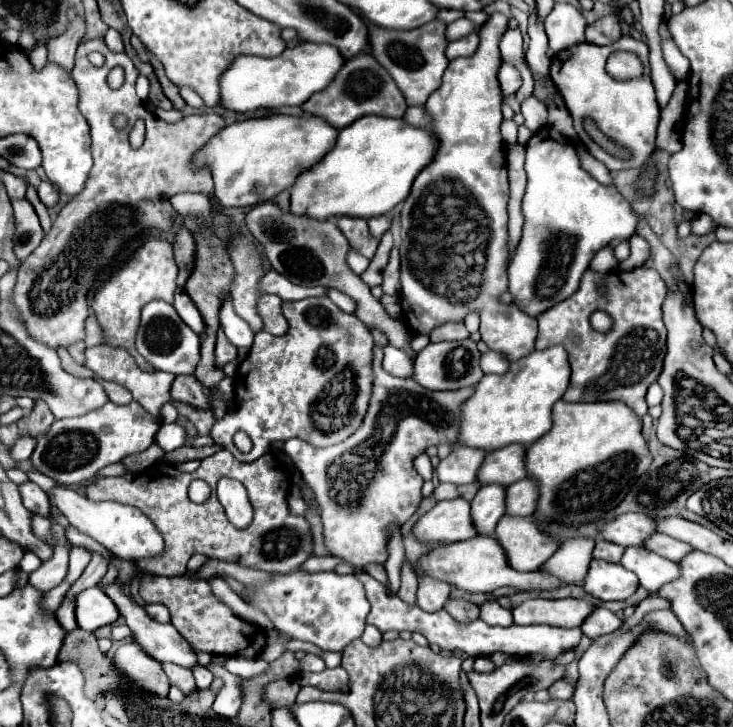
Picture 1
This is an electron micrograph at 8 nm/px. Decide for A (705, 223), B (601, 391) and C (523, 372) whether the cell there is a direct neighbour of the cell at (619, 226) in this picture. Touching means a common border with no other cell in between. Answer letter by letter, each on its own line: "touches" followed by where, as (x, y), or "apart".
A: apart
B: touches (564, 298)
C: apart

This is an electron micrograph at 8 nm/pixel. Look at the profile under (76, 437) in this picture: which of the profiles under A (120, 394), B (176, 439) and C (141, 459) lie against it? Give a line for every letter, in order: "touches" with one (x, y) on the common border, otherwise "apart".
A: touches (119, 403)
B: touches (157, 431)
C: touches (137, 452)

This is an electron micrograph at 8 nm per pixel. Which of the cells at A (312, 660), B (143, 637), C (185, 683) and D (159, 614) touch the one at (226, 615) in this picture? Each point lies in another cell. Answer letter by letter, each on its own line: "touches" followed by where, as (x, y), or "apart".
A: apart
B: touches (181, 635)
C: apart
D: touches (165, 606)

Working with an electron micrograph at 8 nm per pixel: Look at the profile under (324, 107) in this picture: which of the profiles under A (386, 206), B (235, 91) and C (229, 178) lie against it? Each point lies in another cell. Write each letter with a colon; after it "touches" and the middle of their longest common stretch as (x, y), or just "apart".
A: touches (371, 115)
B: touches (326, 86)
C: touches (323, 118)

